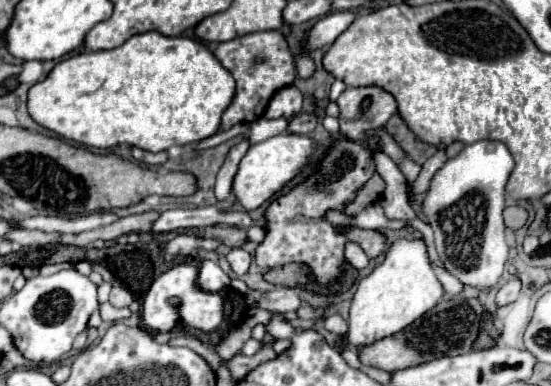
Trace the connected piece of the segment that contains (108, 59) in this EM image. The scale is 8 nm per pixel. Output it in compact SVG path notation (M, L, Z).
M148 31L130 37L124 45L108 51L90 51L60 61L54 71L28 93L28 111L32 119L76 143L108 149L120 143L140 147L144 151L164 151L172 145L200 143L220 131L222 113L236 95L236 81L212 51L190 37L168 37Z

